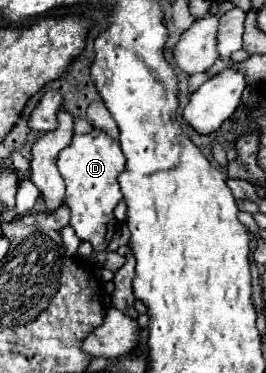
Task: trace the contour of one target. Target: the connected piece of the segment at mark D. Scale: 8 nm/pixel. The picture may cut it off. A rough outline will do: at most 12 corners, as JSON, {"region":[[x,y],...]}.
{"region":[[92,128],[58,156],[70,226],[94,252],[114,236],[120,144]]}

